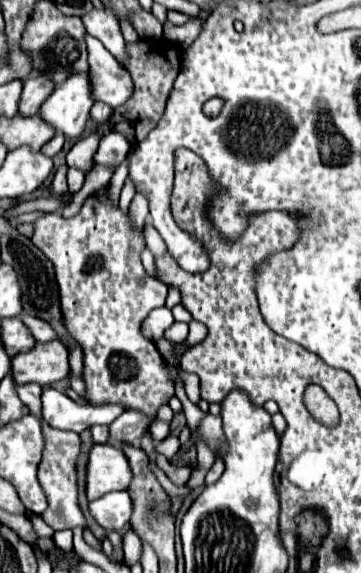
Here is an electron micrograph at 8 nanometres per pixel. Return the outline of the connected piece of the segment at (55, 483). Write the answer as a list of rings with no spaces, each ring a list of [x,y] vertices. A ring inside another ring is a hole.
[[[42,421],[42,433],[46,439],[46,449],[42,451],[42,461],[38,465],[38,481],[46,493],[48,509],[42,513],[42,519],[52,529],[72,529],[80,525],[86,529],[86,519],[78,507],[78,489],[76,489],[76,457],[80,453],[80,437],[74,431],[60,431]]]

